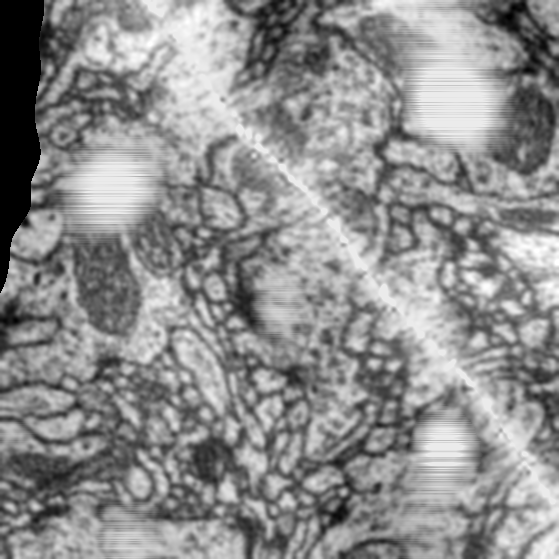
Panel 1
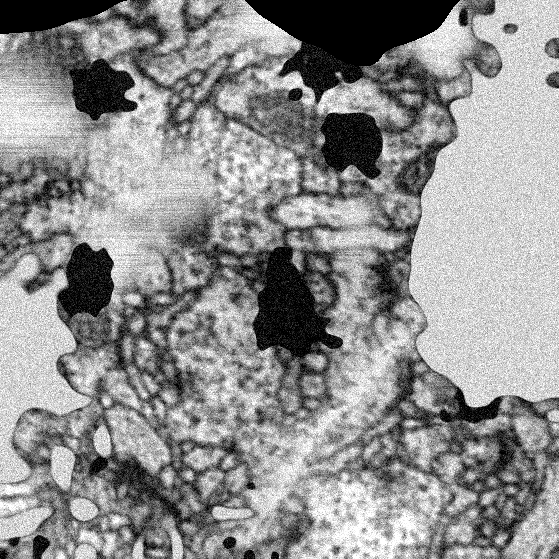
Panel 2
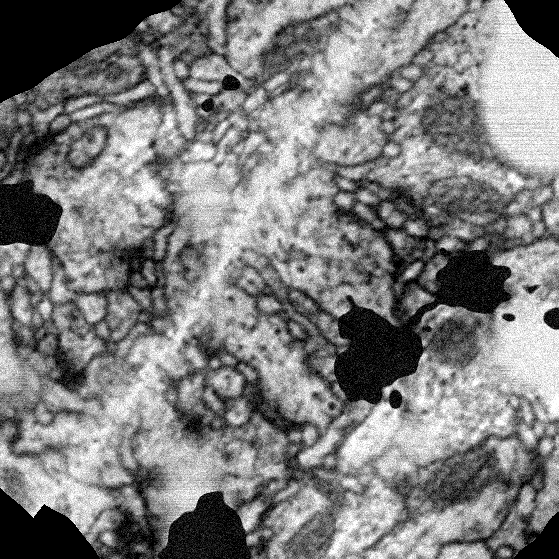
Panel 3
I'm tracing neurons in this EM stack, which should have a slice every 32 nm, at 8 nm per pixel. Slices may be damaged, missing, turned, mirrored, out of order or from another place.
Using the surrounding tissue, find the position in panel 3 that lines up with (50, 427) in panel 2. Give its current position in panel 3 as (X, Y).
(425, 84)

